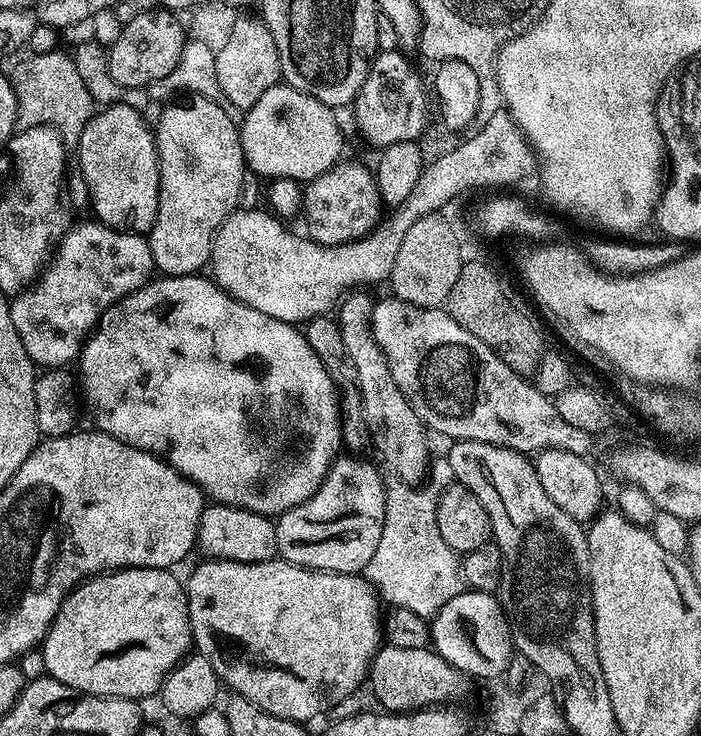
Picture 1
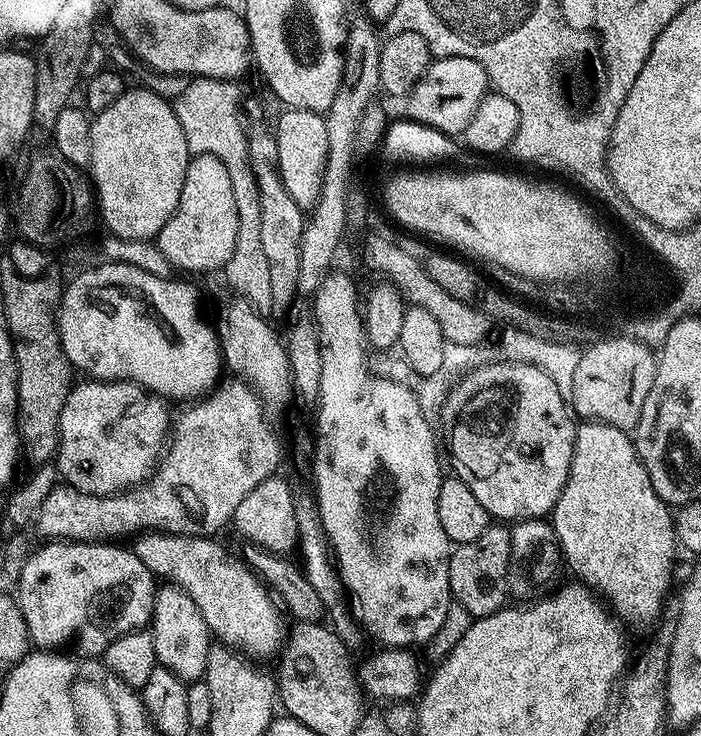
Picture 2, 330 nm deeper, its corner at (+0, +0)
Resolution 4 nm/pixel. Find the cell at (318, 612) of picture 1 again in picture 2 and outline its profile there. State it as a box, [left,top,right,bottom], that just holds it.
[130,530,286,658]

